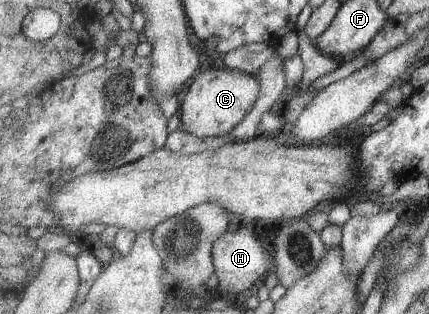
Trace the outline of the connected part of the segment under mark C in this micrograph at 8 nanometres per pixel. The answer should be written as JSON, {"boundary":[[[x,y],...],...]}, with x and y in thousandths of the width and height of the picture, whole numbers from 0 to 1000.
{"boundary":[[[529,213],[476,223],[452,252],[424,318],[420,408],[464,439],[529,433],[590,350],[606,293],[599,239]]]}

